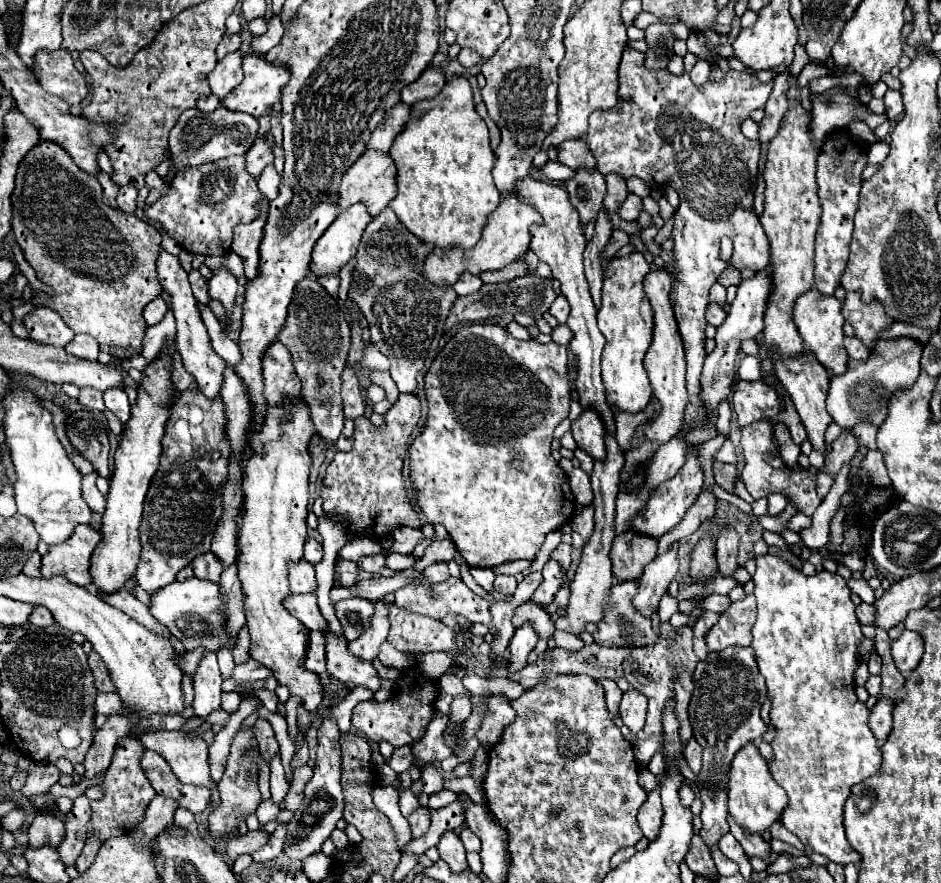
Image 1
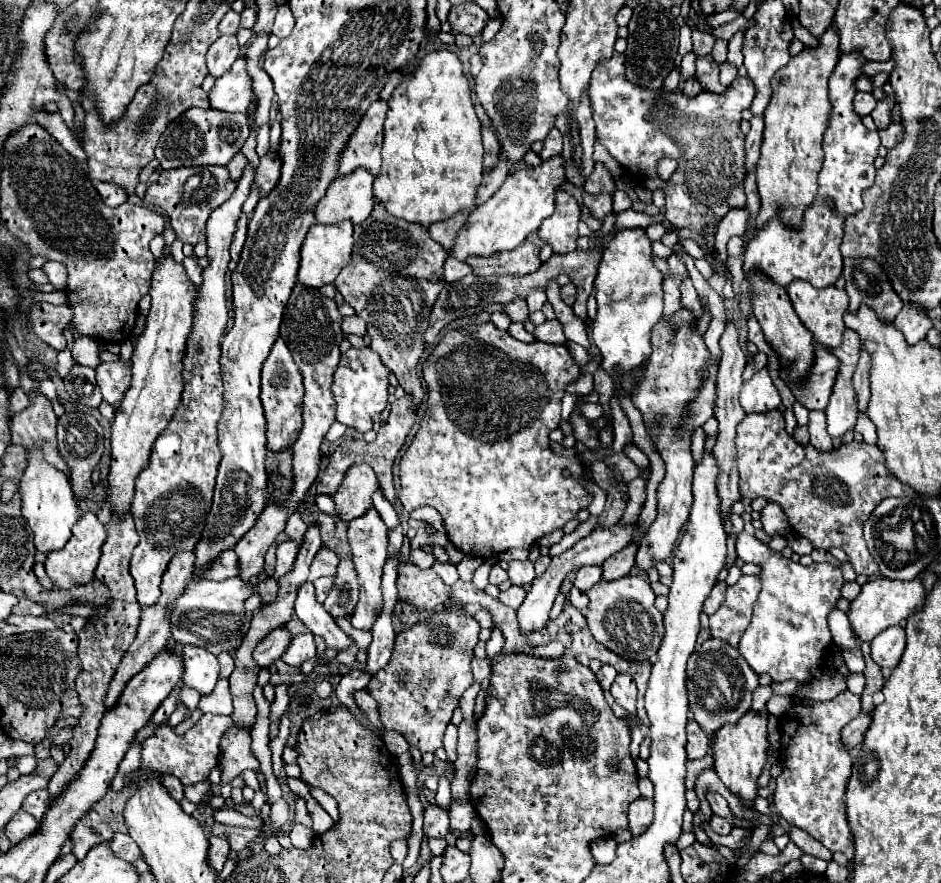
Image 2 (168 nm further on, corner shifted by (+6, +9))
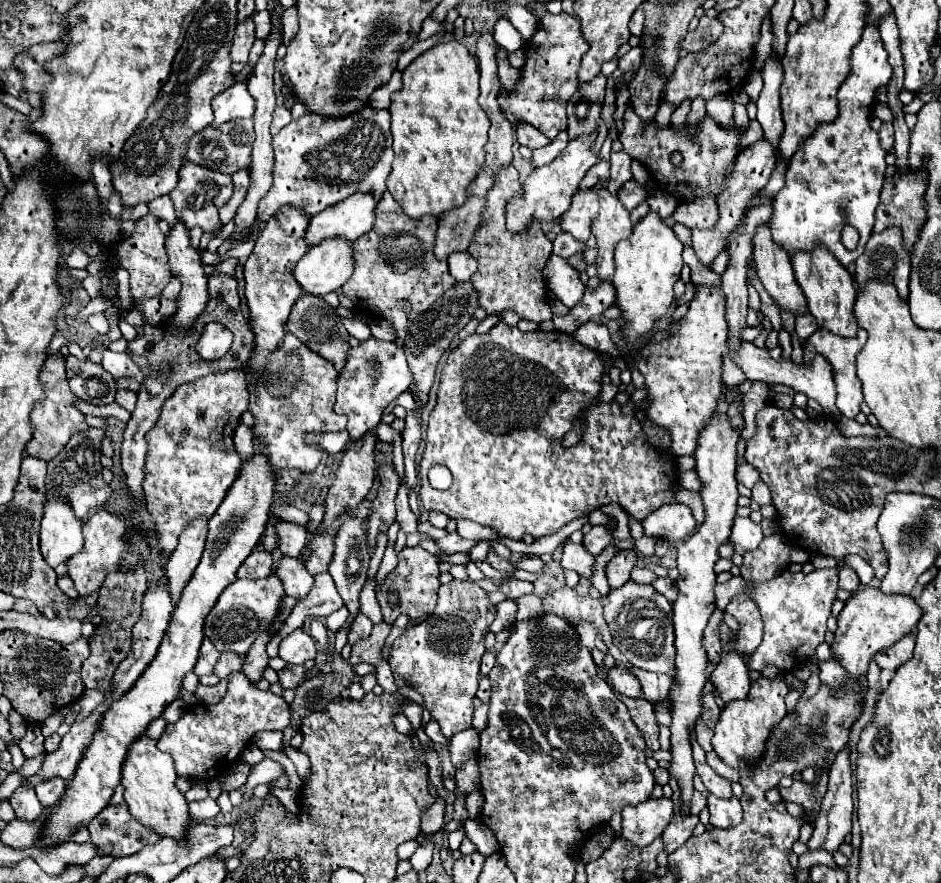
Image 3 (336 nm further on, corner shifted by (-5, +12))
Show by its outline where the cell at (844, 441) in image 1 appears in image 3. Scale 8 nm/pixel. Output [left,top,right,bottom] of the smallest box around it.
[804,328,868,418]

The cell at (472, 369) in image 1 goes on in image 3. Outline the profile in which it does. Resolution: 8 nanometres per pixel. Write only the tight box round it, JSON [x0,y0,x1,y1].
[418,322,676,540]

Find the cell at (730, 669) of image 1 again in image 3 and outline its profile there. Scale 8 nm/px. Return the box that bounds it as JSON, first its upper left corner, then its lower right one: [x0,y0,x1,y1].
[708,652,750,704]

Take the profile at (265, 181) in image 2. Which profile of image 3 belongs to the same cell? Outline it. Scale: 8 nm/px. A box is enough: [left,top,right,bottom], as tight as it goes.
[258,106,394,222]

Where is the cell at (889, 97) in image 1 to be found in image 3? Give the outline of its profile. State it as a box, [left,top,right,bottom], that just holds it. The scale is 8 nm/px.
[880,122,894,150]

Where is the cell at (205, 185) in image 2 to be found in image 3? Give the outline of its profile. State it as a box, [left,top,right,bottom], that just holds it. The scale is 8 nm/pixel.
[168,160,232,234]

